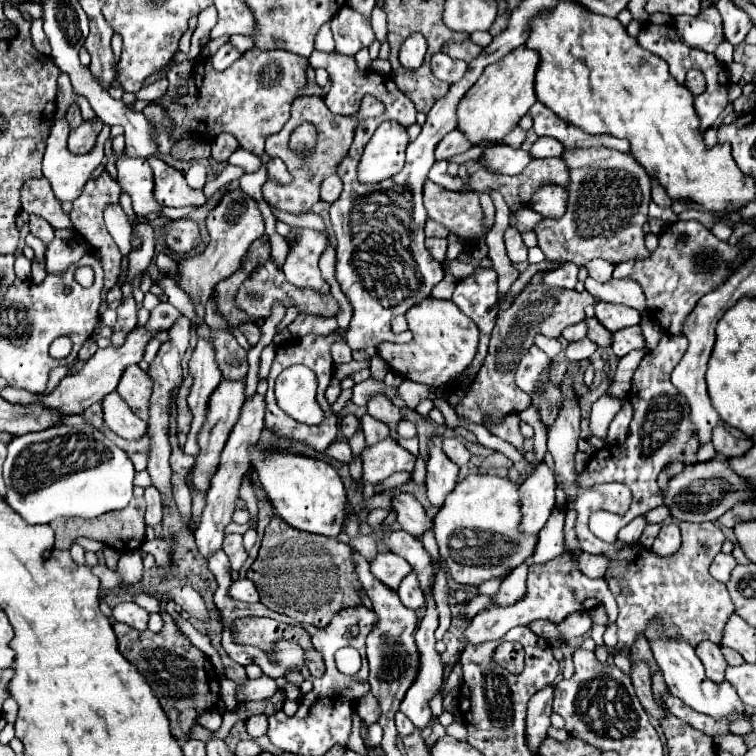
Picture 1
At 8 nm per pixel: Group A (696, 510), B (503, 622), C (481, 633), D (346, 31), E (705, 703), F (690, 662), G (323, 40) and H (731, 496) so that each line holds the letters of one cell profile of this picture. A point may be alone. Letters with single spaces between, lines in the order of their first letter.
A H
B C
D
E F
G

